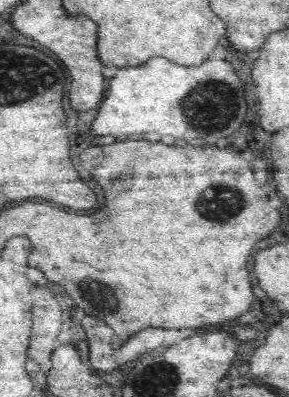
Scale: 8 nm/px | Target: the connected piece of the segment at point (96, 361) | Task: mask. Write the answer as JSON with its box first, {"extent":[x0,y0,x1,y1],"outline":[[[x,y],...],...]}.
{"extent":[79,314,116,372],"outline":[[[82,314],[82,318],[79,319],[82,320],[82,326],[88,334],[89,358],[92,366],[104,372],[116,368],[116,361],[113,359],[115,334],[112,328],[94,316]]]}

